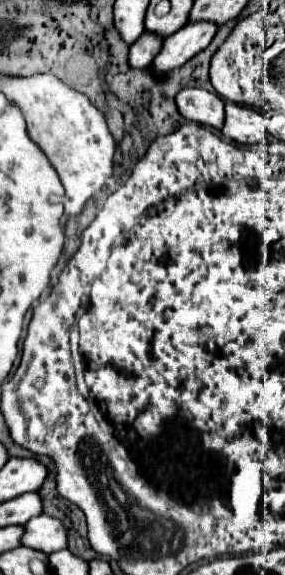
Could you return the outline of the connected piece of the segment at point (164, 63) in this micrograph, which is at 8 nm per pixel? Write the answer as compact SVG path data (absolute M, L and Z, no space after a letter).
M190 21L186 23L180 31L168 35L164 39L164 47L162 51L156 55L152 69L154 73L158 71L158 75L162 75L168 69L176 69L182 63L186 63L188 59L192 59L196 53L200 53L202 49L206 49L212 41L212 37L216 35L218 25L212 21Z

